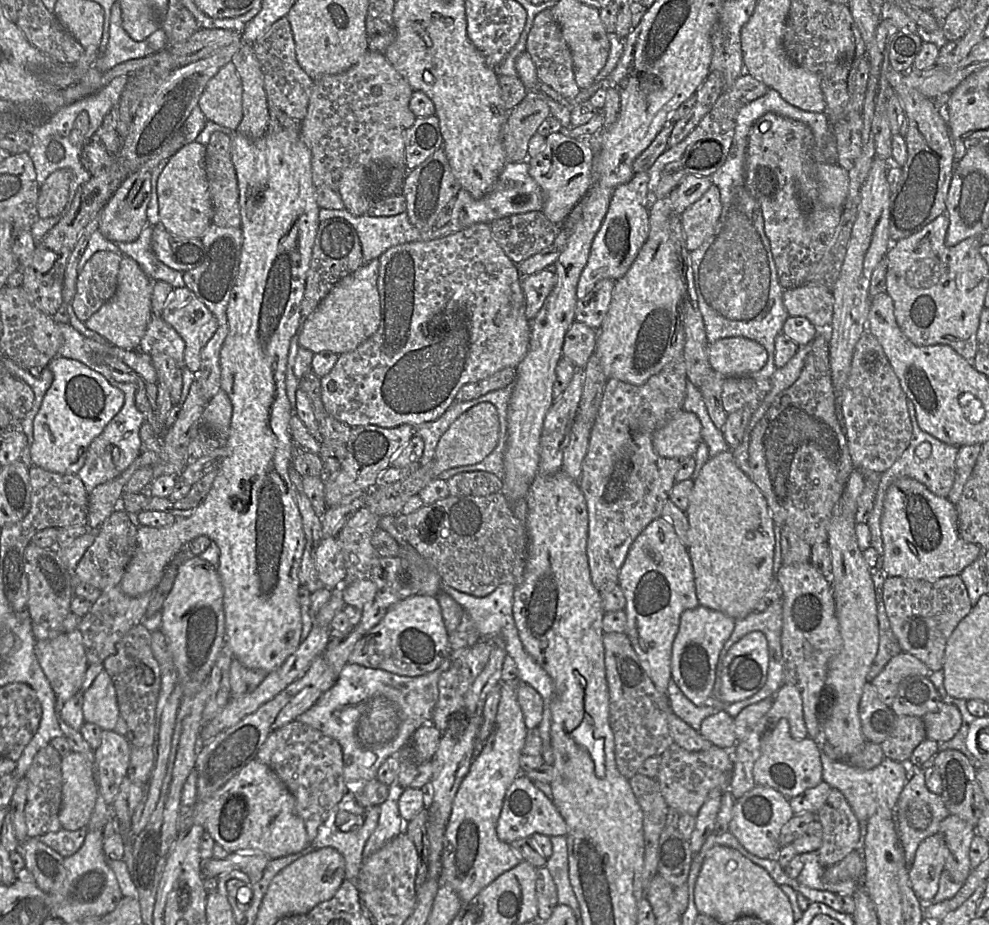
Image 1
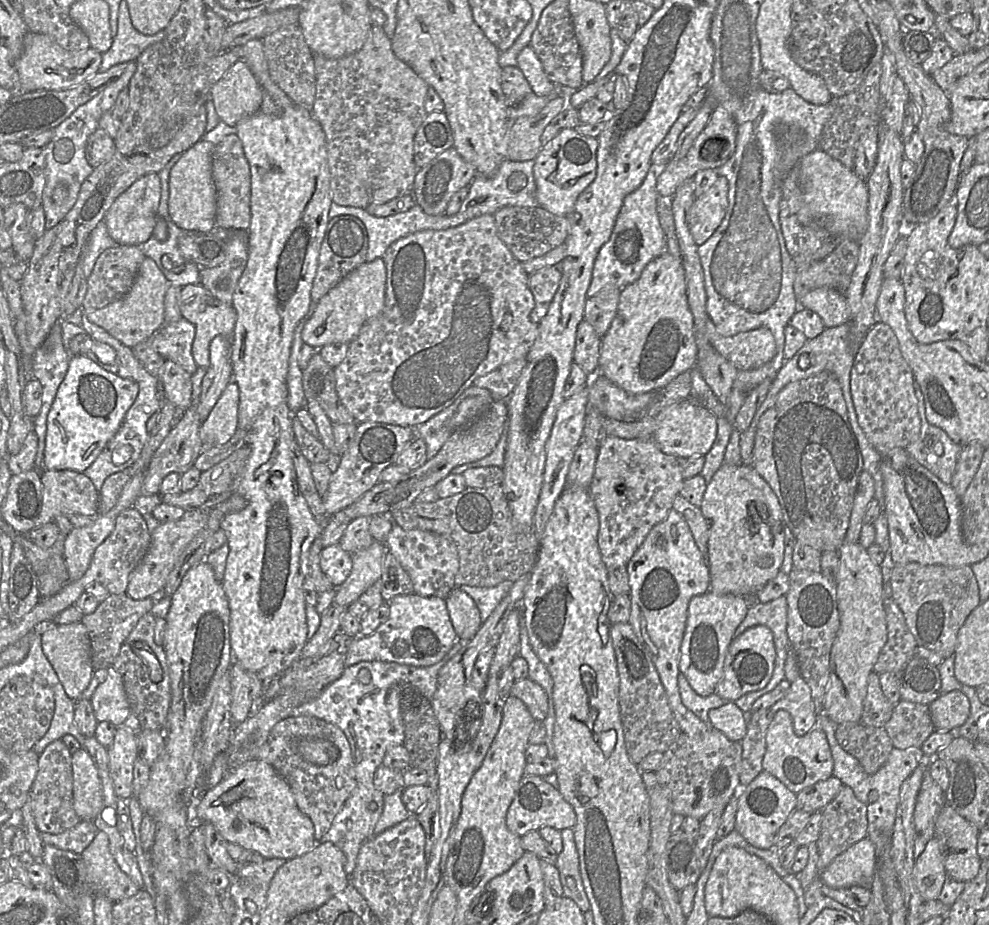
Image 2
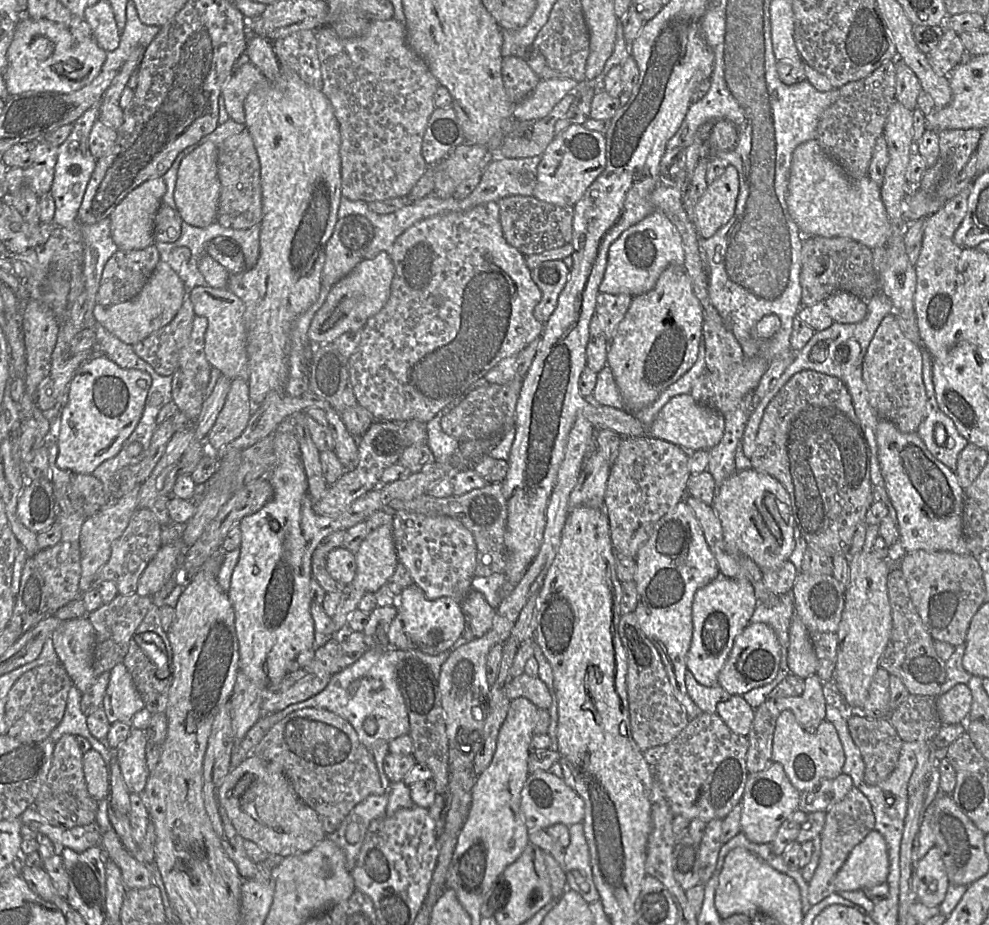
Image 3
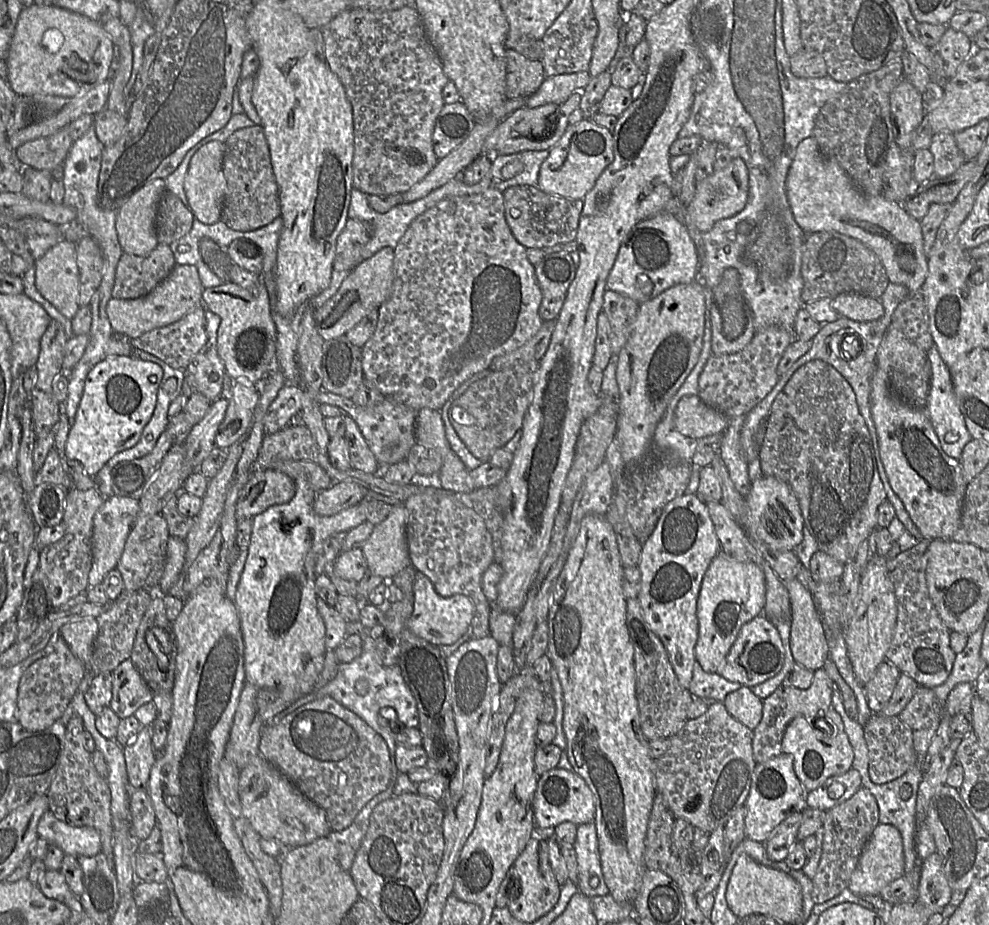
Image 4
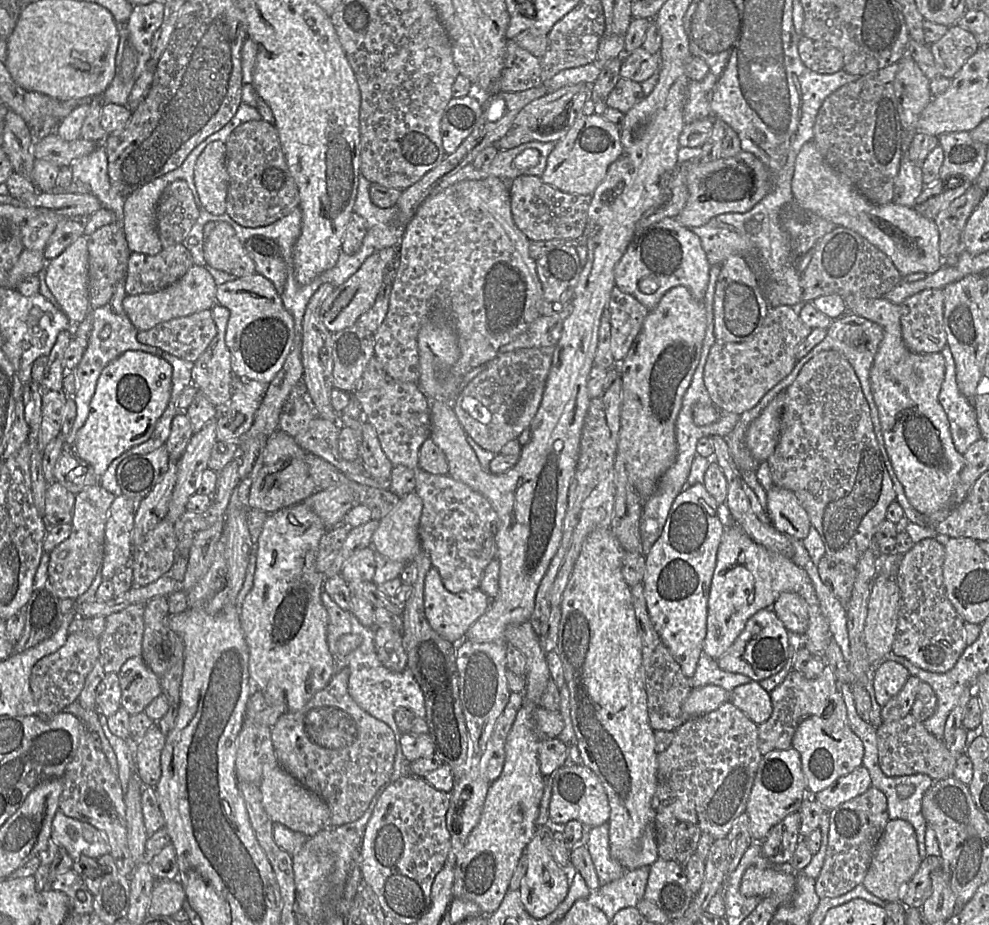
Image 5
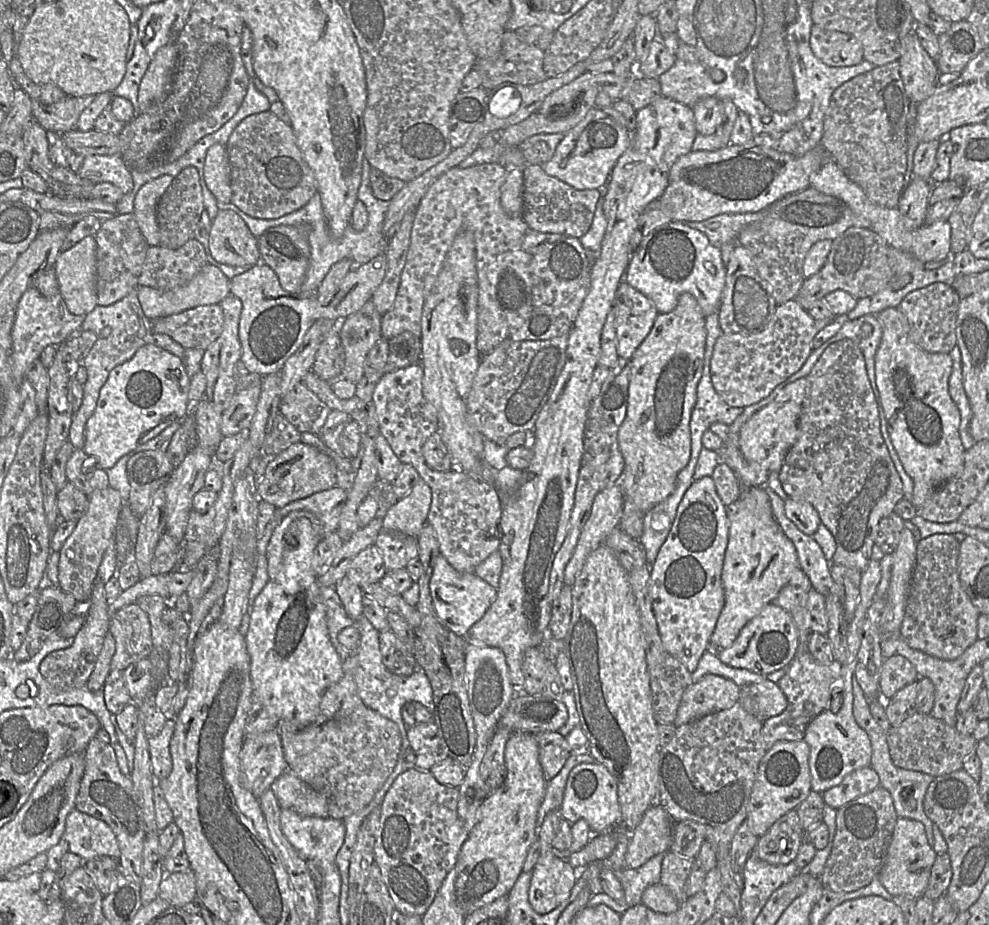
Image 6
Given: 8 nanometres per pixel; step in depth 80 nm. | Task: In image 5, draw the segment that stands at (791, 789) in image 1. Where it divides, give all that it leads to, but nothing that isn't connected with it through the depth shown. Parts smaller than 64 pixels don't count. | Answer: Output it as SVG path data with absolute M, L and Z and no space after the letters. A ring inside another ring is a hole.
M840 685L838 692L830 697L830 703L823 716L811 716L799 724L792 738L791 747L796 749L800 754L801 767L806 779L807 795L814 795L825 788L829 787L840 777L846 776L856 768L862 766L864 746L861 739L851 730L848 717L847 707L844 702Z

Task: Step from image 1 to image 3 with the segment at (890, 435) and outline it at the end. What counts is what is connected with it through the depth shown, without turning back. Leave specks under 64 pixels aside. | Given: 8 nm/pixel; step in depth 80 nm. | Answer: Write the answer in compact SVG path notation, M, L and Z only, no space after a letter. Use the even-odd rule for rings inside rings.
M895 314L886 316L878 326L862 364L869 404L879 420L892 422L901 432L917 432L927 403L923 381L923 345L910 341L901 331Z

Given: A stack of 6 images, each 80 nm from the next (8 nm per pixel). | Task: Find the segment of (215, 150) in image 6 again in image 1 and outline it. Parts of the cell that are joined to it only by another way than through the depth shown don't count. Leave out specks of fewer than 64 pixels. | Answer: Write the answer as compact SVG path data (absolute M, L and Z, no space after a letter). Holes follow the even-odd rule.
M190 142L172 155L157 180L160 224L175 236L201 238L213 223L213 205L206 165L206 146Z

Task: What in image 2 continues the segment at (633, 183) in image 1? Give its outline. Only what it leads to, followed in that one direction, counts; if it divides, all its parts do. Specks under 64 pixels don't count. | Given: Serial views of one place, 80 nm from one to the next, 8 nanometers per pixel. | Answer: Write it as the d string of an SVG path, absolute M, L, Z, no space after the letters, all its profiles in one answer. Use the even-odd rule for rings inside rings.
M671 156L671 158L667 161L667 162L660 162L658 164L653 164L651 165L645 179L643 180L642 184L633 192L631 192L630 194L628 194L624 200L623 200L623 204L622 207L620 209L620 212L617 216L613 231L611 233L611 236L609 238L609 240L601 247L601 249L599 250L599 253L597 255L597 258L595 260L594 263L594 267L593 267L593 272L592 272L592 279L591 279L591 283L589 285L588 291L587 291L587 296L588 298L591 296L594 296L595 294L597 294L601 289L605 288L605 287L616 287L618 289L623 289L624 287L626 287L629 284L634 283L641 275L642 271L644 270L644 268L647 266L647 264L653 260L654 258L658 257L659 255L661 255L663 252L665 252L667 250L667 239L666 239L666 235L661 227L660 224L660 220L659 220L659 215L658 215L658 210L657 210L657 190L656 190L656 183L657 183L657 178L659 177L659 175L663 172L663 170L666 167L666 164L674 157Z

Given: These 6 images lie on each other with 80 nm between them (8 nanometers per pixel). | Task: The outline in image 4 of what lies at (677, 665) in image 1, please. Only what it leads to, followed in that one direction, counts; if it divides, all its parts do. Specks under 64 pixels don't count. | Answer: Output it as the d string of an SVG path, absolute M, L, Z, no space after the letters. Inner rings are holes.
M718 551L703 577L697 599L695 659L705 672L717 673L742 626L763 612L765 593L765 575L756 563L741 561Z

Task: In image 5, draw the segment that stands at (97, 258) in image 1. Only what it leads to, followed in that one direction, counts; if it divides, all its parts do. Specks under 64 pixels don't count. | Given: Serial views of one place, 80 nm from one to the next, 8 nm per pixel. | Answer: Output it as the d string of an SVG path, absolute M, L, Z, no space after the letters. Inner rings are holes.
M183 243L162 248L155 255L131 253L123 279L127 296L153 293L179 280L194 266Z

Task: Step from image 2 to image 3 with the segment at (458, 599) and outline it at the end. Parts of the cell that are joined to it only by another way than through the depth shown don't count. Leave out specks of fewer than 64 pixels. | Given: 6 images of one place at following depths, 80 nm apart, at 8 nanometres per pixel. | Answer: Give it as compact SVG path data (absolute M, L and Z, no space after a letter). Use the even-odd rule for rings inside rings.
M470 591L460 600L460 605L466 621L466 629L462 636L470 641L490 630L496 610L487 603L481 593Z

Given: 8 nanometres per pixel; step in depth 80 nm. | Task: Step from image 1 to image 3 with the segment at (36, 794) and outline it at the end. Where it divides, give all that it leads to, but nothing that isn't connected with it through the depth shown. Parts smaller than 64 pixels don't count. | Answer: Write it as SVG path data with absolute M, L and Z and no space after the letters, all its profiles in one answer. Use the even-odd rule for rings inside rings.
M66 734L55 742L52 765L35 799L33 808L51 825L74 828L94 823L99 802L89 794L83 773L83 754L77 737Z

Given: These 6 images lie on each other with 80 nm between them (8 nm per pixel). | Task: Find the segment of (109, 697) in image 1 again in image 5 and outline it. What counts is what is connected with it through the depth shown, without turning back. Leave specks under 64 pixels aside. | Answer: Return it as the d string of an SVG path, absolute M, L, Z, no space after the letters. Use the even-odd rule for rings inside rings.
M141 656L128 659L121 666L118 675L122 691L121 708L131 716L142 712L162 692L160 677L148 668Z

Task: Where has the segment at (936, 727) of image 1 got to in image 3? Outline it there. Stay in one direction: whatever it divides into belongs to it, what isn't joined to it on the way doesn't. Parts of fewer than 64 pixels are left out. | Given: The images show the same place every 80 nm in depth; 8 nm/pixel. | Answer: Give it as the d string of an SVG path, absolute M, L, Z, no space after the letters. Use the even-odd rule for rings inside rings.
M958 684L946 694L936 697L939 719L944 725L966 722L972 706L972 694L967 684Z

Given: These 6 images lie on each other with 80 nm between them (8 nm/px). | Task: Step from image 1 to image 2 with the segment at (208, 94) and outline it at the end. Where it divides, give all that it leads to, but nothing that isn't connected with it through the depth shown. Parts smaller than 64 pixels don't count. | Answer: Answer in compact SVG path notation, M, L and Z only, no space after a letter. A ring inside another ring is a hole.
M243 60L234 63L209 93L220 120L232 127L258 112L263 97L264 89Z

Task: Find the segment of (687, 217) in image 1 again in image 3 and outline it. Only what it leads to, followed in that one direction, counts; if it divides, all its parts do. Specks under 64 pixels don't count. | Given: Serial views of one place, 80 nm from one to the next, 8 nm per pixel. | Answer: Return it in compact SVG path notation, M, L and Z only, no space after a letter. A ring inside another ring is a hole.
M728 165L723 174L707 185L693 209L694 225L702 239L708 239L734 215L739 195L739 173Z

